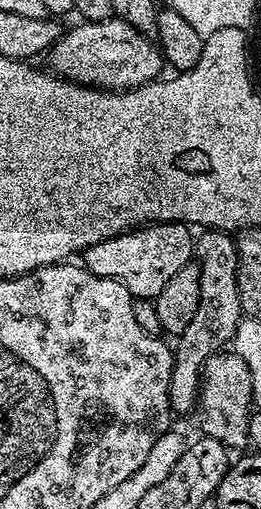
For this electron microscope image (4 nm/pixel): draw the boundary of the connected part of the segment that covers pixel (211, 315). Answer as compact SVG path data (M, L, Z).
M218 228L204 229L196 237L193 245L193 255L195 263L199 266L199 306L195 309L195 318L179 334L181 340L175 344L175 359L173 362L173 373L169 383L169 407L174 413L189 412L192 413L197 406L197 392L201 389L201 369L206 362L216 354L222 351L232 341L237 332L239 322L243 319L241 311L241 295L237 285L237 241L228 232L220 232Z

